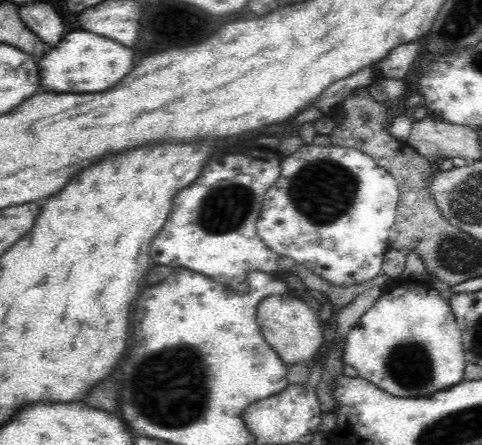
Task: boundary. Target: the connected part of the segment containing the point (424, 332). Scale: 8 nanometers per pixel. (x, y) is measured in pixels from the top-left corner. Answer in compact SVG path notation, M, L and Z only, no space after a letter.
M427 281L424 286L410 286L410 288L400 288L396 285L396 288L391 287L384 289L383 294L376 300L372 306L358 318L358 322L349 330L346 336L346 343L343 348L343 359L346 364L352 366L352 368L358 371L358 376L370 381L374 385L378 385L378 388L384 392L388 392L396 397L398 396L430 396L432 392L438 392L438 390L446 390L458 384L458 382L464 381L464 369L465 369L465 354L462 340L462 333L460 325L455 321L454 313L451 311L449 302L444 300L442 296L434 290L431 285L431 281Z

